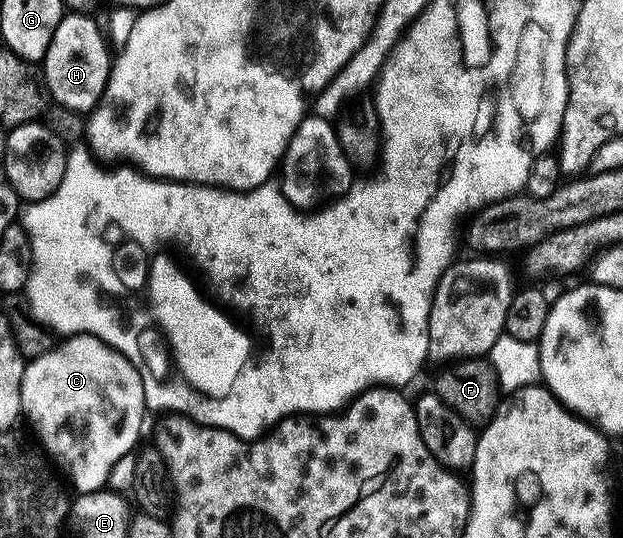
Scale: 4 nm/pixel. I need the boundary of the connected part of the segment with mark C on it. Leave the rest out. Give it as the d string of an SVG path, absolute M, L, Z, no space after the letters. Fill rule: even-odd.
M70 335L50 347L47 353L26 362L21 386L21 414L26 420L29 418L34 433L41 438L44 454L51 457L63 475L65 470L64 478L73 482L74 492L86 495L102 490L115 461L138 446L137 438L147 414L141 374L122 351L108 347L99 337Z

